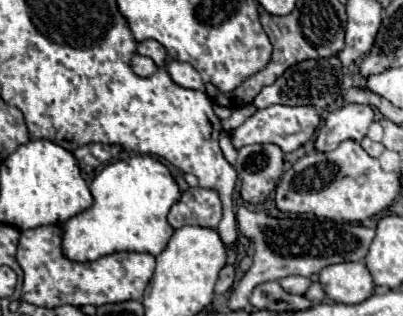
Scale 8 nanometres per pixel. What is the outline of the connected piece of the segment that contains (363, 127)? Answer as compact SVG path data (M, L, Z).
M346 104L338 110L332 110L324 124L318 128L316 150L328 152L336 150L336 146L344 140L360 142L370 124L374 122L374 110L366 104Z

